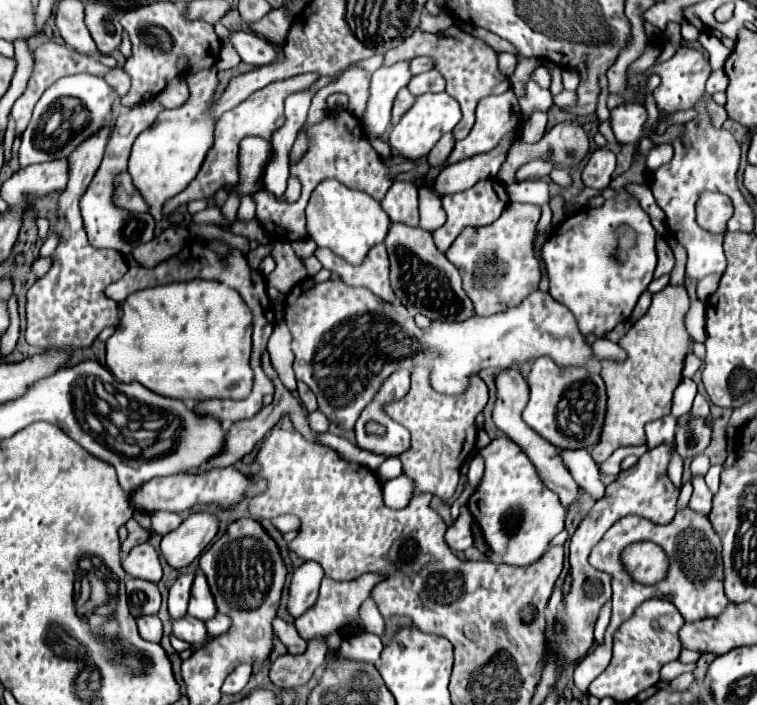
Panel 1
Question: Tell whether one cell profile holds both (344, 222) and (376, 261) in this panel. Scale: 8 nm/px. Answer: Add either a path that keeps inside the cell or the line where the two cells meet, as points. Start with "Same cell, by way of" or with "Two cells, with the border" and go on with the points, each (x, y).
Two cells, with the border (317, 247), (328, 248), (334, 255), (341, 257), (350, 265), (358, 266), (365, 261), (370, 249), (384, 242)

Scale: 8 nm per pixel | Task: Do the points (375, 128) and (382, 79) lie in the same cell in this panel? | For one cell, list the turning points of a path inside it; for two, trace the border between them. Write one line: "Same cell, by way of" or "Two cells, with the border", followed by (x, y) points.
Same cell, by way of (384, 104)

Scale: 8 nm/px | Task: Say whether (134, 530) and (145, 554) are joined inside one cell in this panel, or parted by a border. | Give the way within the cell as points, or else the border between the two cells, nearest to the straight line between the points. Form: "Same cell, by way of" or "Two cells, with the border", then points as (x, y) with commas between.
Two cells, with the border (122, 557), (126, 558), (127, 554), (130, 554), (130, 551), (134, 549), (134, 547), (137, 547), (138, 545), (141, 545), (145, 542), (149, 542)

